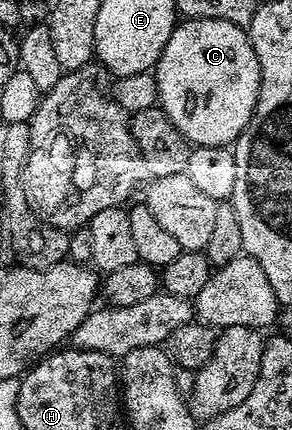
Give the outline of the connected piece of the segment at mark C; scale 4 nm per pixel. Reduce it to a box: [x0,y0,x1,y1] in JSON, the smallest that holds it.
[154,19,260,144]

